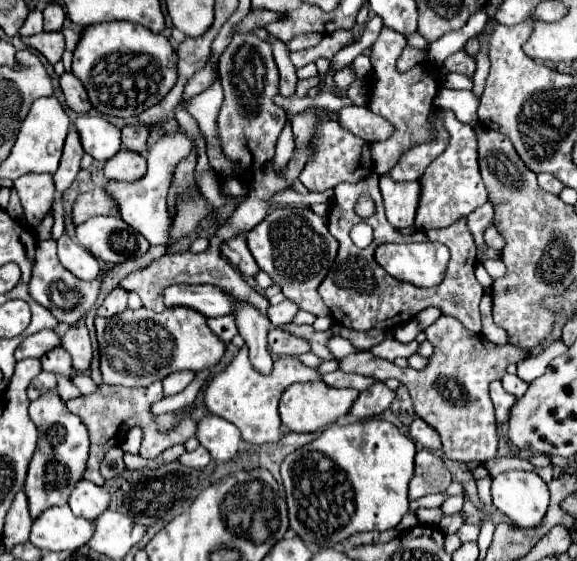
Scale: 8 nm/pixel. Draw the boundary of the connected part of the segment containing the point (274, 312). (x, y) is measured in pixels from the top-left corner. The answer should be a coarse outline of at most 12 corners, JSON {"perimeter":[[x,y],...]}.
{"perimeter":[[290,300],[268,308],[274,326],[290,322],[298,306]]}

